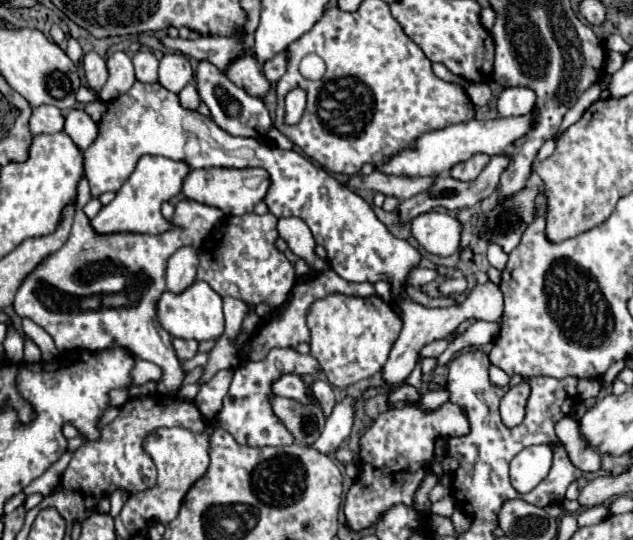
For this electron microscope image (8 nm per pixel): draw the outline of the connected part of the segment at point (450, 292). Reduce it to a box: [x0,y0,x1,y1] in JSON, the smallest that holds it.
[440,278,466,298]

